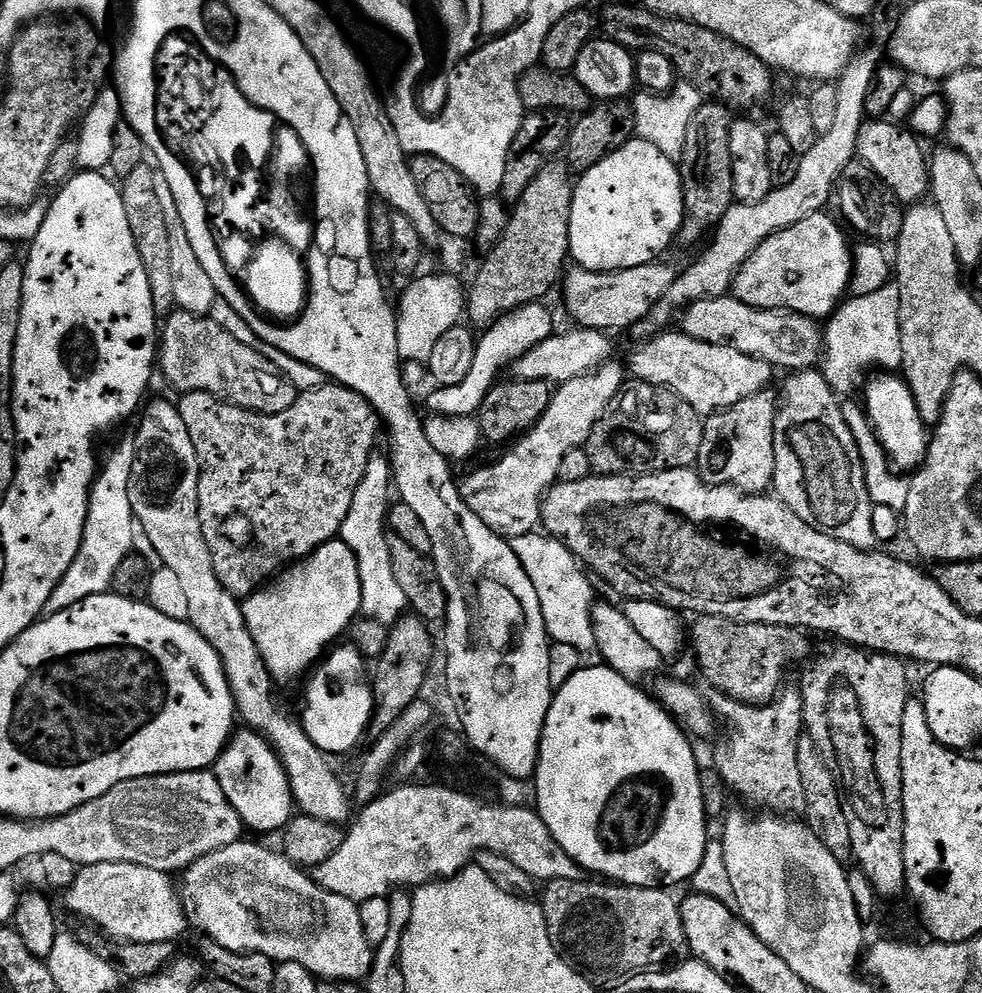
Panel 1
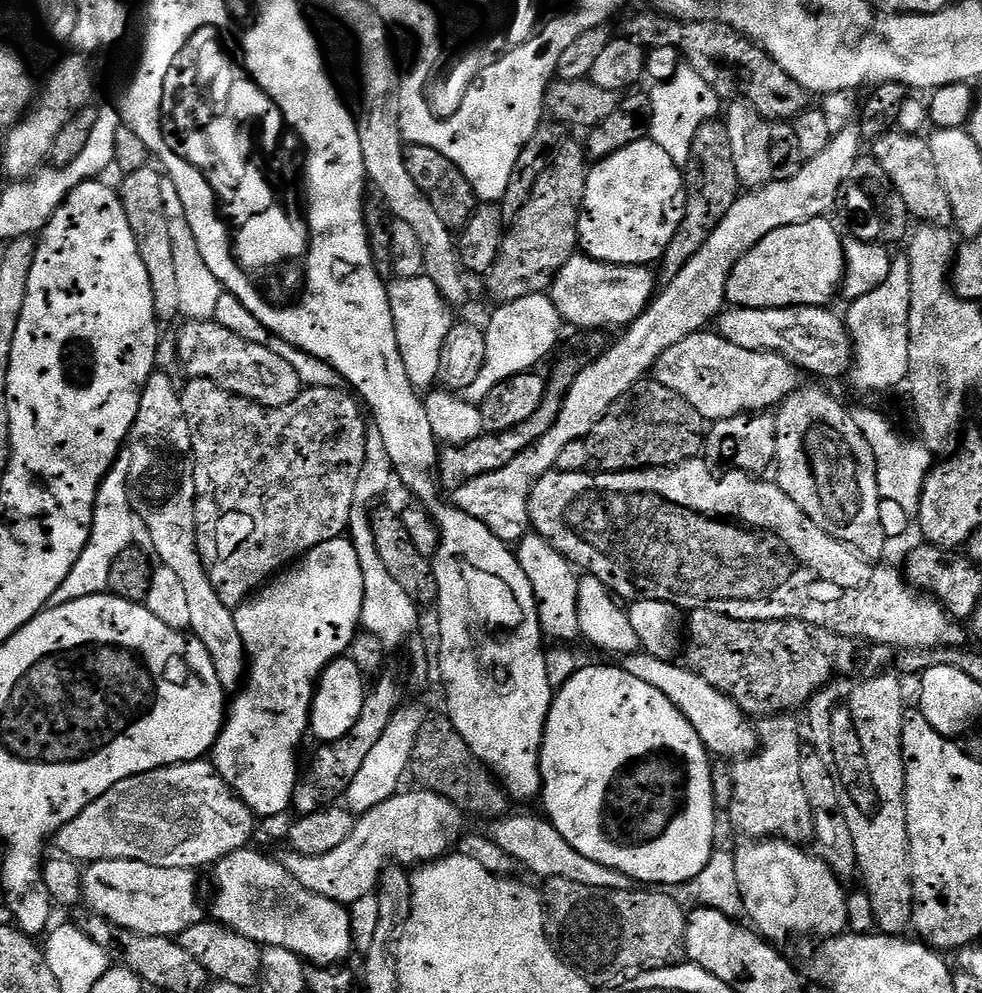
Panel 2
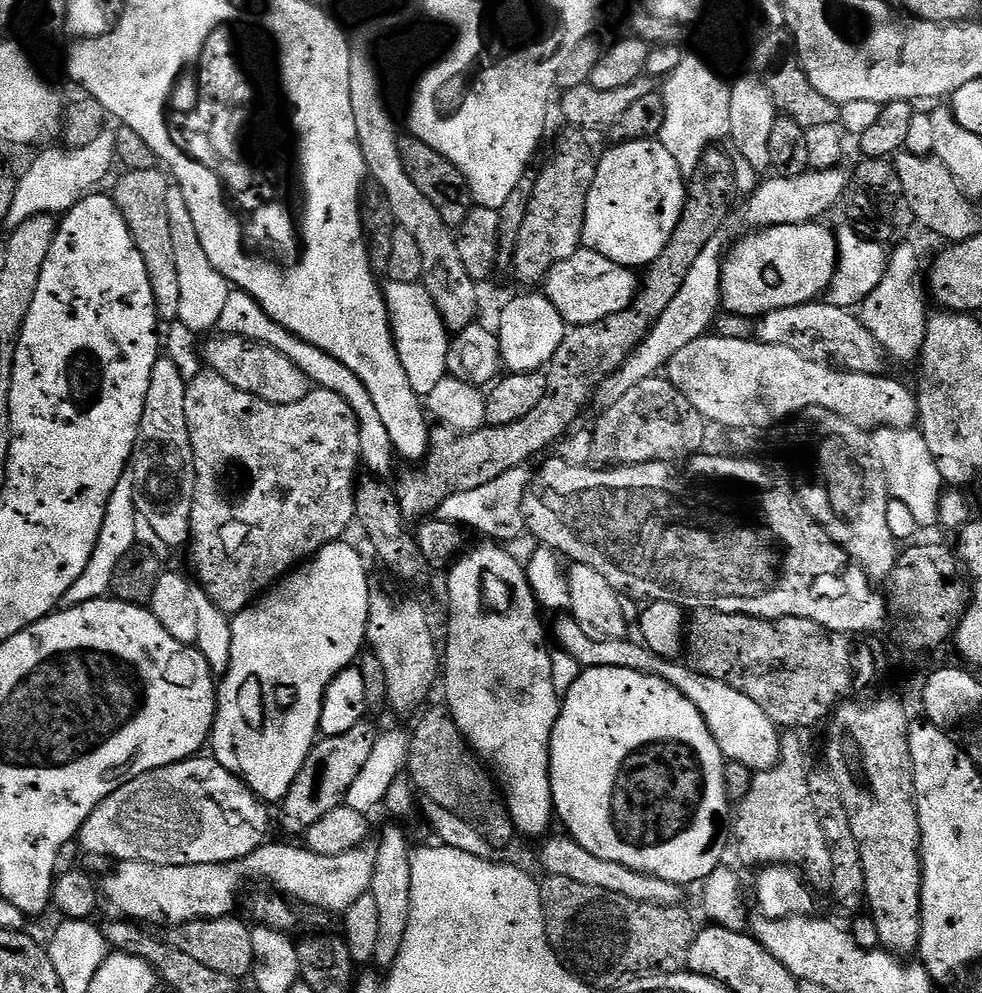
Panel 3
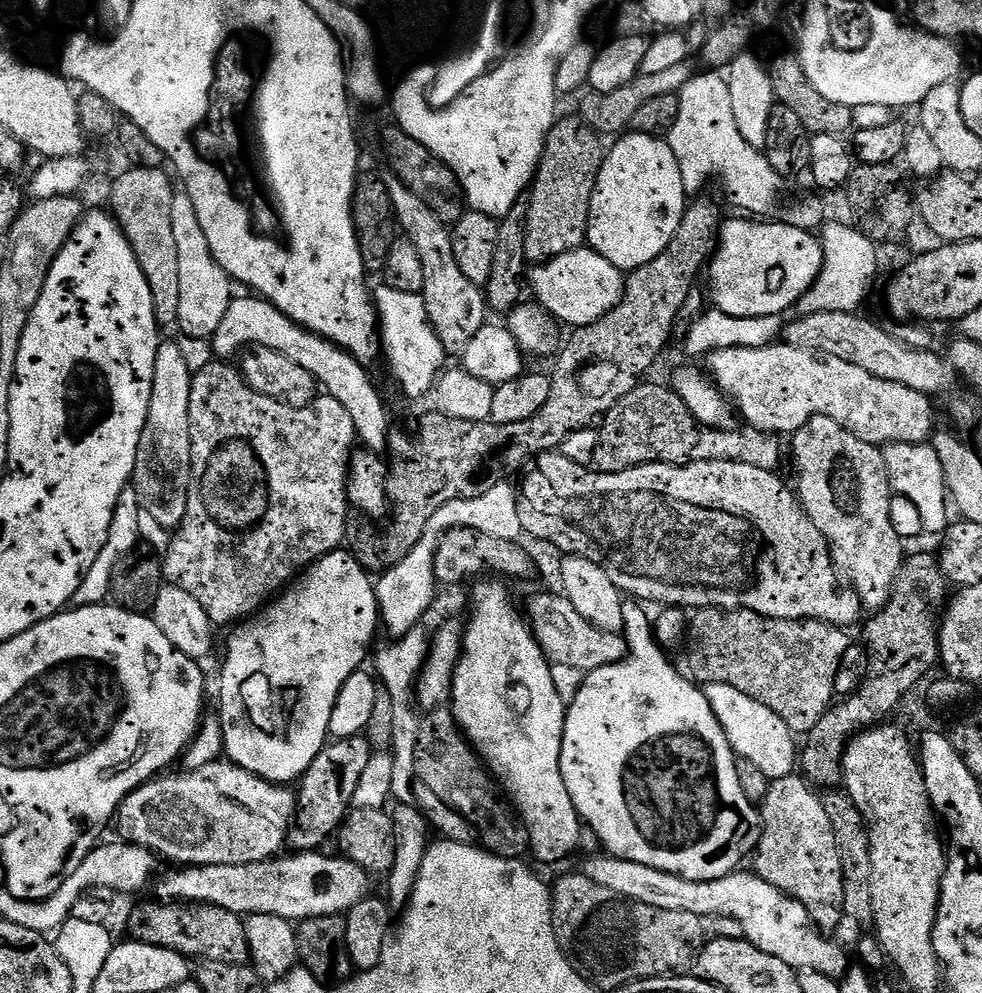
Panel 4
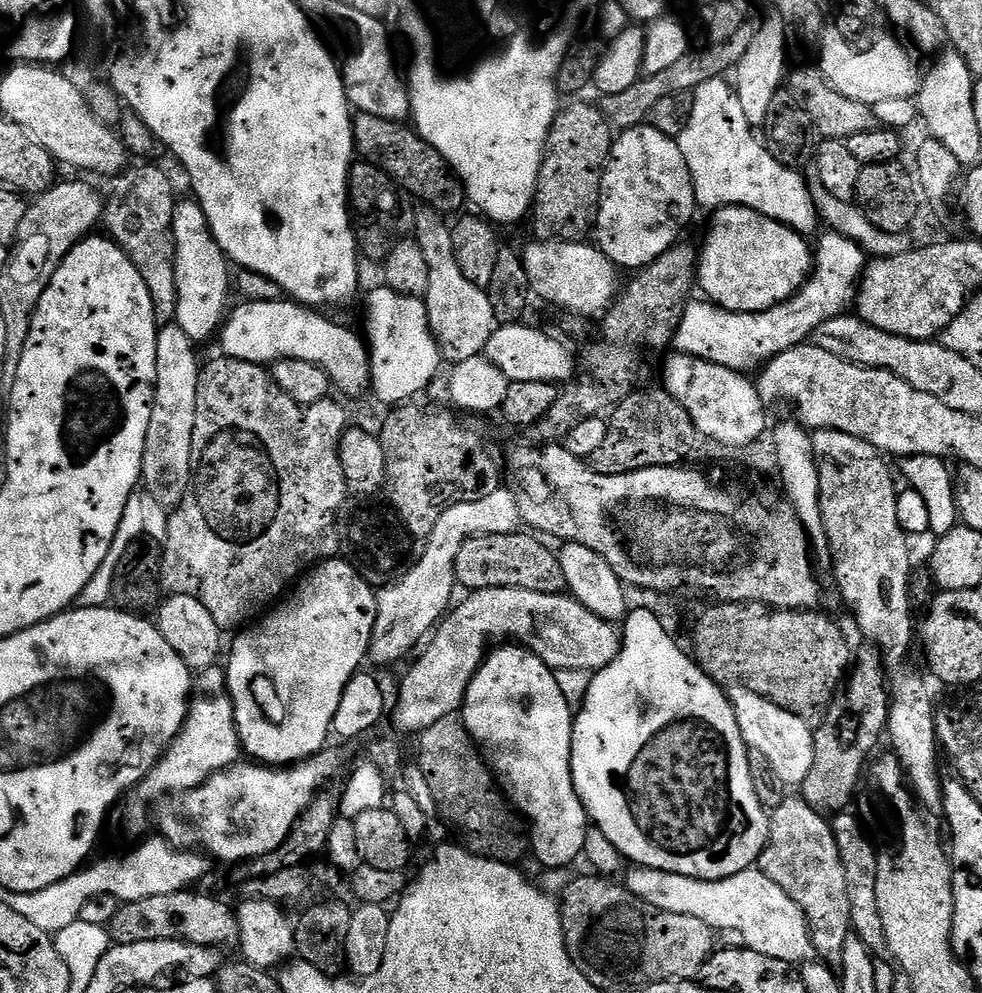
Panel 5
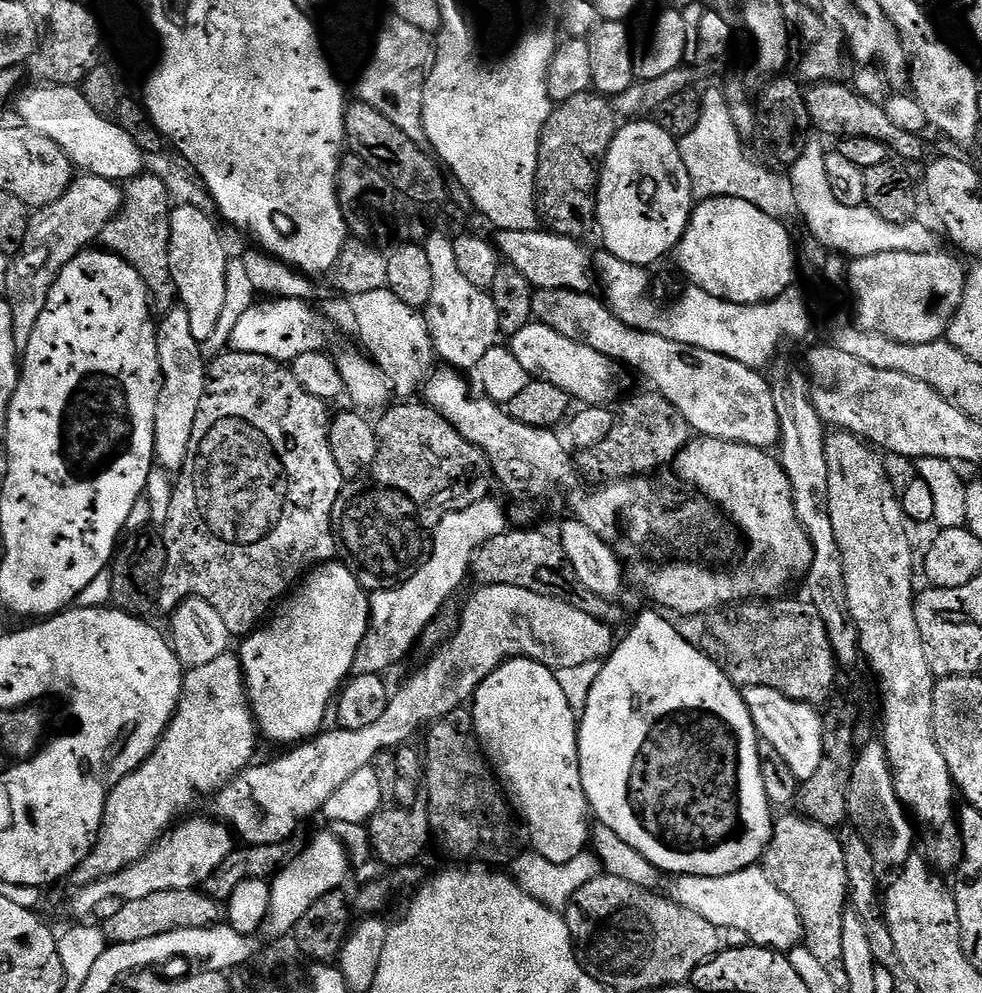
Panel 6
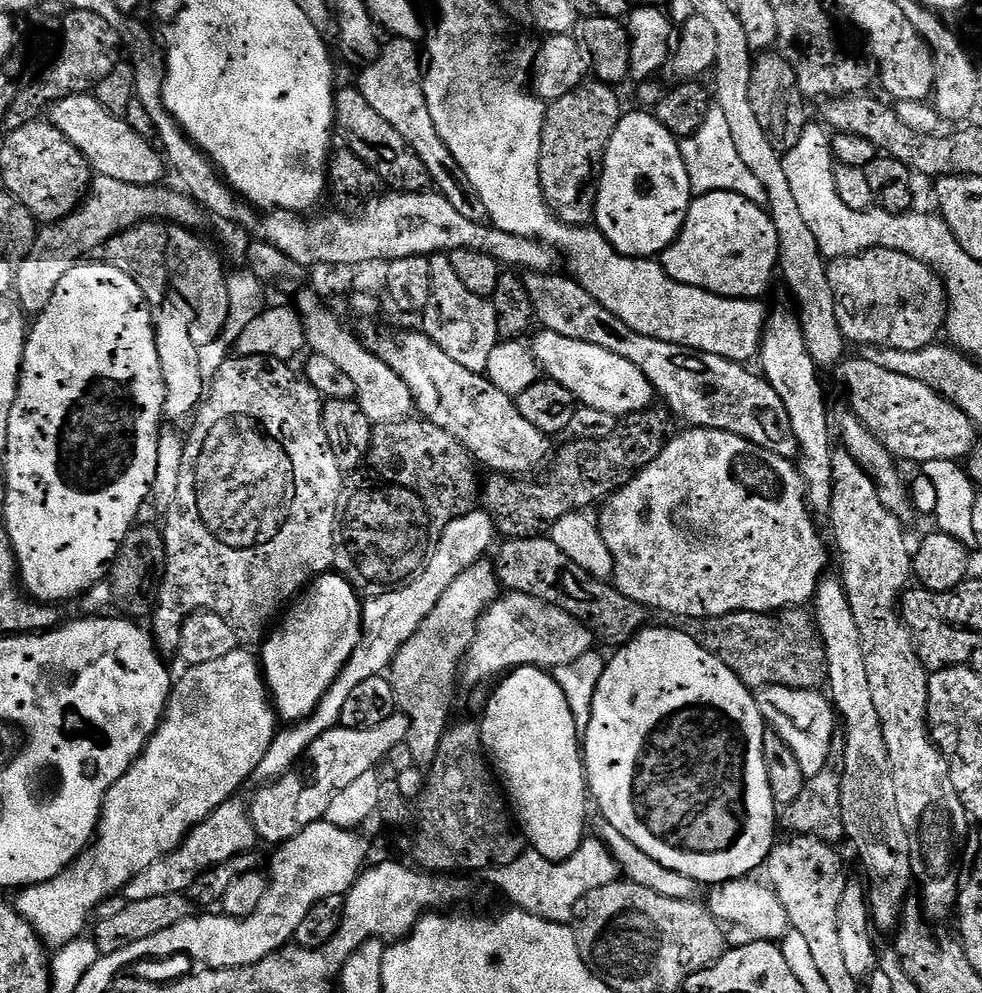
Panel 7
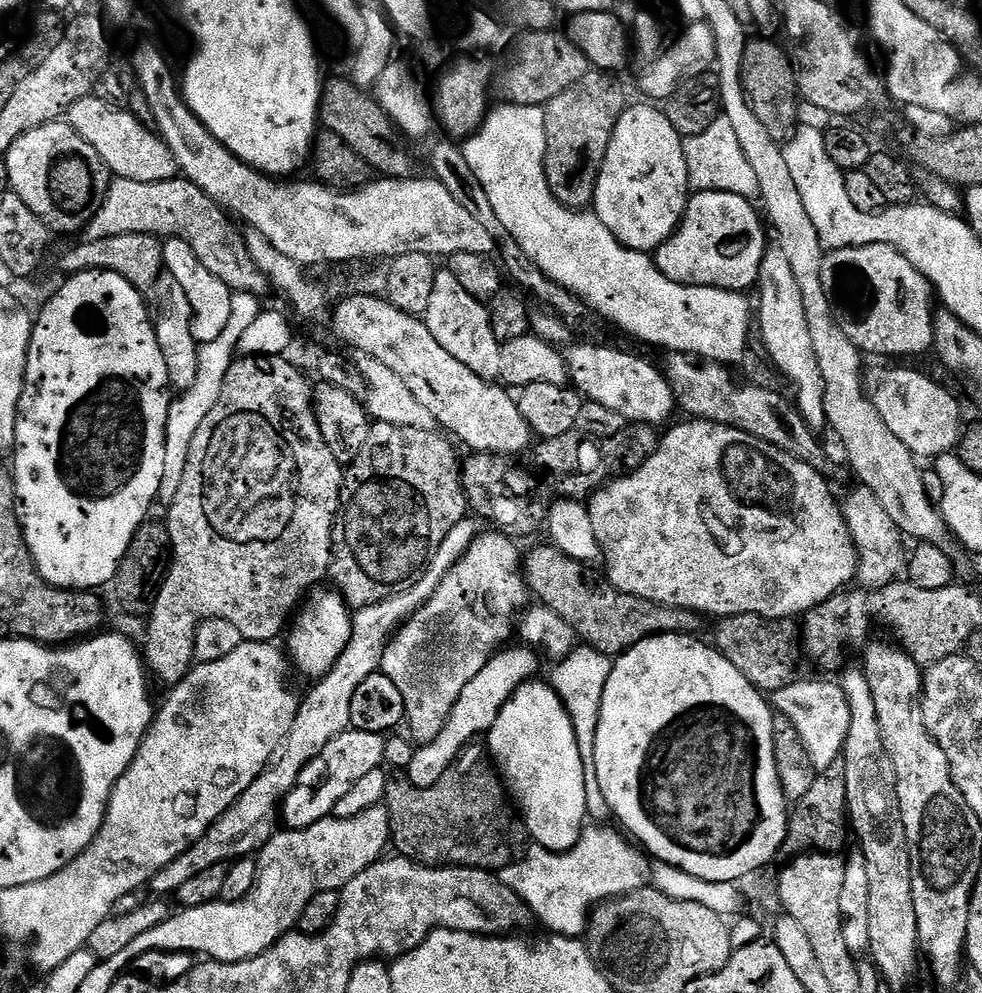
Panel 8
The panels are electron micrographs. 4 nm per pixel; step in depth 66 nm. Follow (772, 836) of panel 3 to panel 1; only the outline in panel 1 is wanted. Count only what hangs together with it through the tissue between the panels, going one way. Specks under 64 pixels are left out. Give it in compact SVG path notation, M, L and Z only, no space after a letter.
M785 687L778 698L763 707L729 700L713 690L707 693L706 703L732 731L716 748L716 768L721 778L742 799L757 804L757 809L772 814L803 813L806 794L802 794L802 774L798 774L798 742L805 731L801 689Z

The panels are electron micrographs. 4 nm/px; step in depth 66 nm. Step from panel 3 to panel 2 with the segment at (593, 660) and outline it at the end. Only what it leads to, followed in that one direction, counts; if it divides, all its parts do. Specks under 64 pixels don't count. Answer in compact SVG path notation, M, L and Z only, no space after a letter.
M641 650L623 657L624 671L634 674L634 678L642 678L654 690L662 690L674 706L678 706L686 719L698 730L698 736L707 746L709 753L716 758L747 758L757 751L758 732L753 721L745 715L744 709L724 692L720 692L705 678L694 673L687 666L670 660L659 660Z

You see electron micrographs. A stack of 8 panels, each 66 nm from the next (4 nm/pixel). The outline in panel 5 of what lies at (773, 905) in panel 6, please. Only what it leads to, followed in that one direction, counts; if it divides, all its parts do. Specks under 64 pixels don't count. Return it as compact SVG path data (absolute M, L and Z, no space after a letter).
M639 866L629 869L628 877L622 880L624 887L658 910L690 914L690 918L698 918L714 930L738 930L745 938L745 948L766 954L766 958L778 958L778 962L800 966L813 959L808 923L802 910L798 910L798 902L794 902L778 882L770 882L759 867L747 868L721 880L699 880L677 872Z

